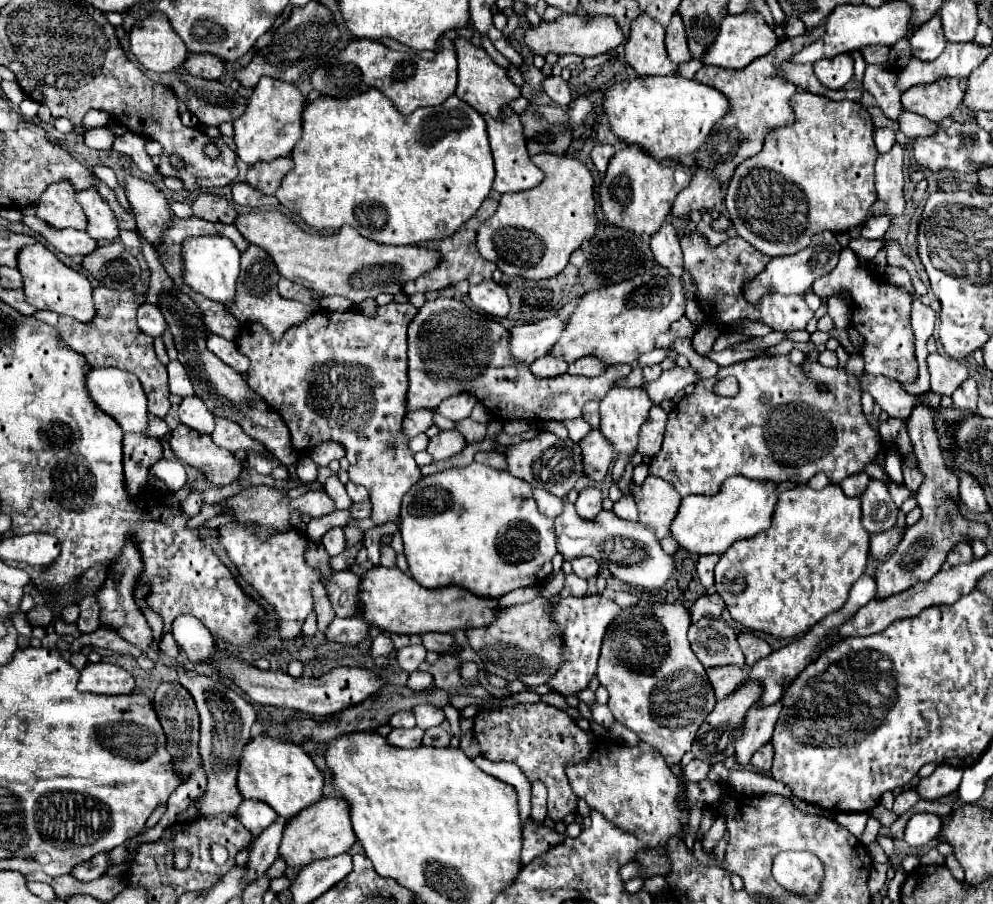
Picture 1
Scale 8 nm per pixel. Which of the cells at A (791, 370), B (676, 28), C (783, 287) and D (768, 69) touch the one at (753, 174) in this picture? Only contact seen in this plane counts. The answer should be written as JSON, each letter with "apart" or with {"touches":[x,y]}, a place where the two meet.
{"A":"apart","B":"apart","C":{"touches":[807,246]},"D":{"touches":[768,133]}}

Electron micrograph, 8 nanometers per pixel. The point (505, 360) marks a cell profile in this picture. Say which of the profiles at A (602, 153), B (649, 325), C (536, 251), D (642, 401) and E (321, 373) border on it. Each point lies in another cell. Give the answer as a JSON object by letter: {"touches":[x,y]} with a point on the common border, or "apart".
{"A":"apart","B":{"touches":[622,363]},"C":"apart","D":{"touches":[607,392]},"E":{"touches":[406,359]}}

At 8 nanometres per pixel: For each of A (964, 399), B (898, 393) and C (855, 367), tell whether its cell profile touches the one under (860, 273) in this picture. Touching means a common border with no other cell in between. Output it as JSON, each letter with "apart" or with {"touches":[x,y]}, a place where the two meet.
{"A":"apart","B":{"touches":[883,375]},"C":{"touches":[863,361]}}

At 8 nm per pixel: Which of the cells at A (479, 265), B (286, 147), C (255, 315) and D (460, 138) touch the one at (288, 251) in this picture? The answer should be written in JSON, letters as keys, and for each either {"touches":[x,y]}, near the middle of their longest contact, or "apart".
{"A":{"touches":[426,271]},"B":"apart","C":{"touches":[269,255]},"D":{"touches":[365,236]}}

